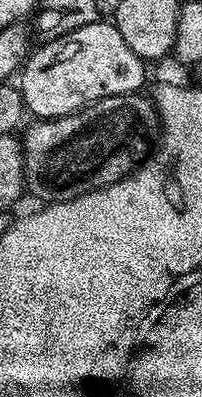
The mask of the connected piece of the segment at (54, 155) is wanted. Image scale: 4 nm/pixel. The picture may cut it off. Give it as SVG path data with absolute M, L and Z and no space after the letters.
M143 94L101 98L70 112L68 116L62 116L57 120L36 119L34 123L27 133L22 133L21 143L25 188L28 193L32 192L39 202L72 200L131 175L154 153L161 136L160 116L155 108L154 99L147 97L146 100Z

